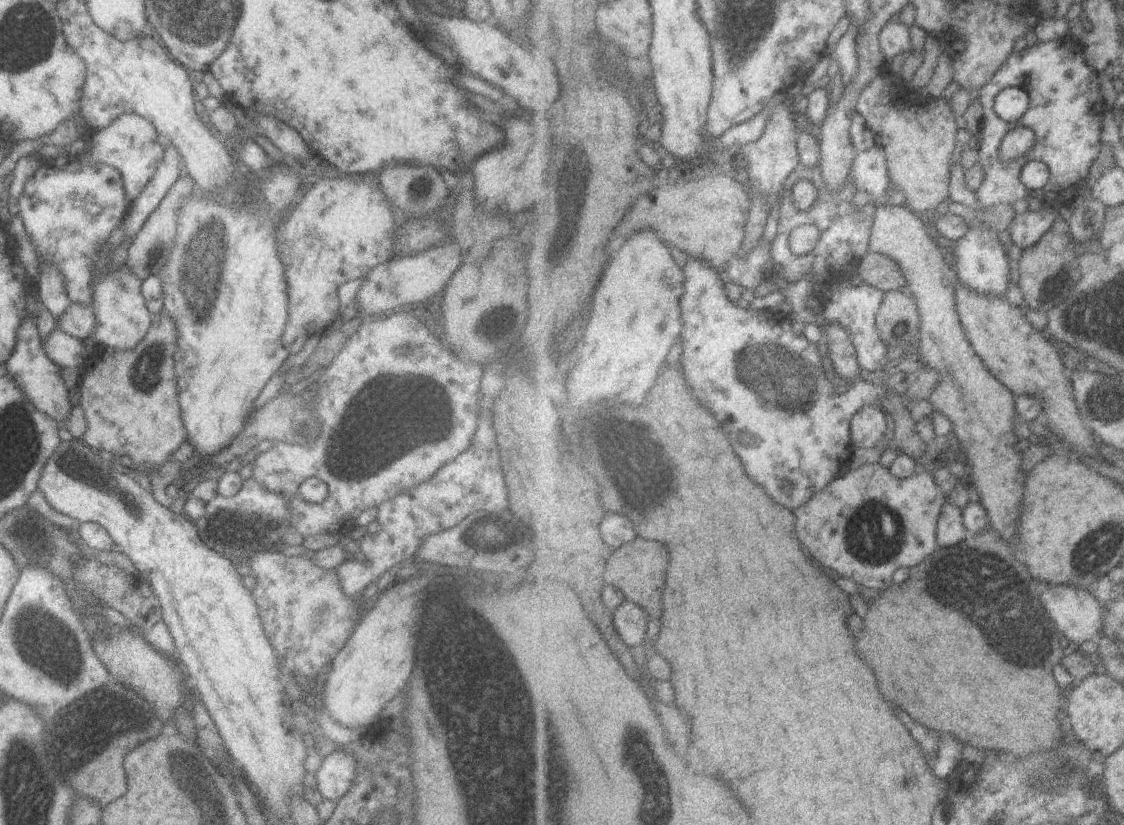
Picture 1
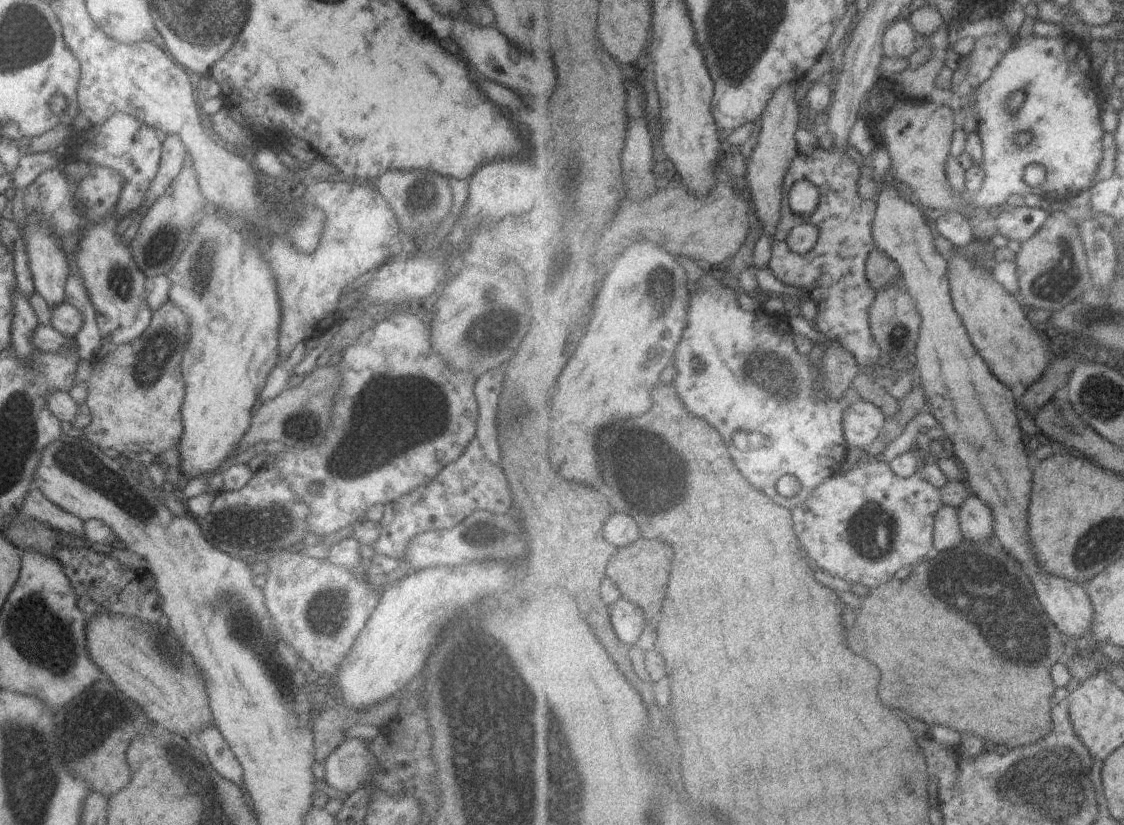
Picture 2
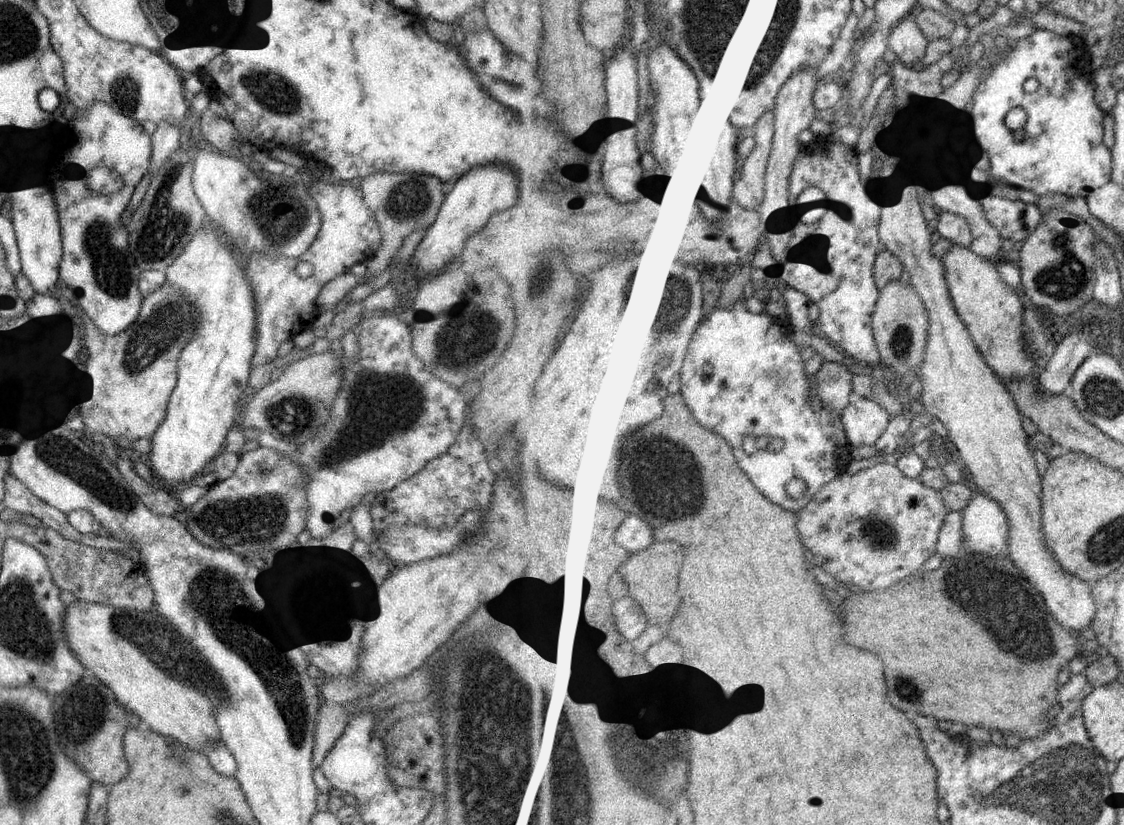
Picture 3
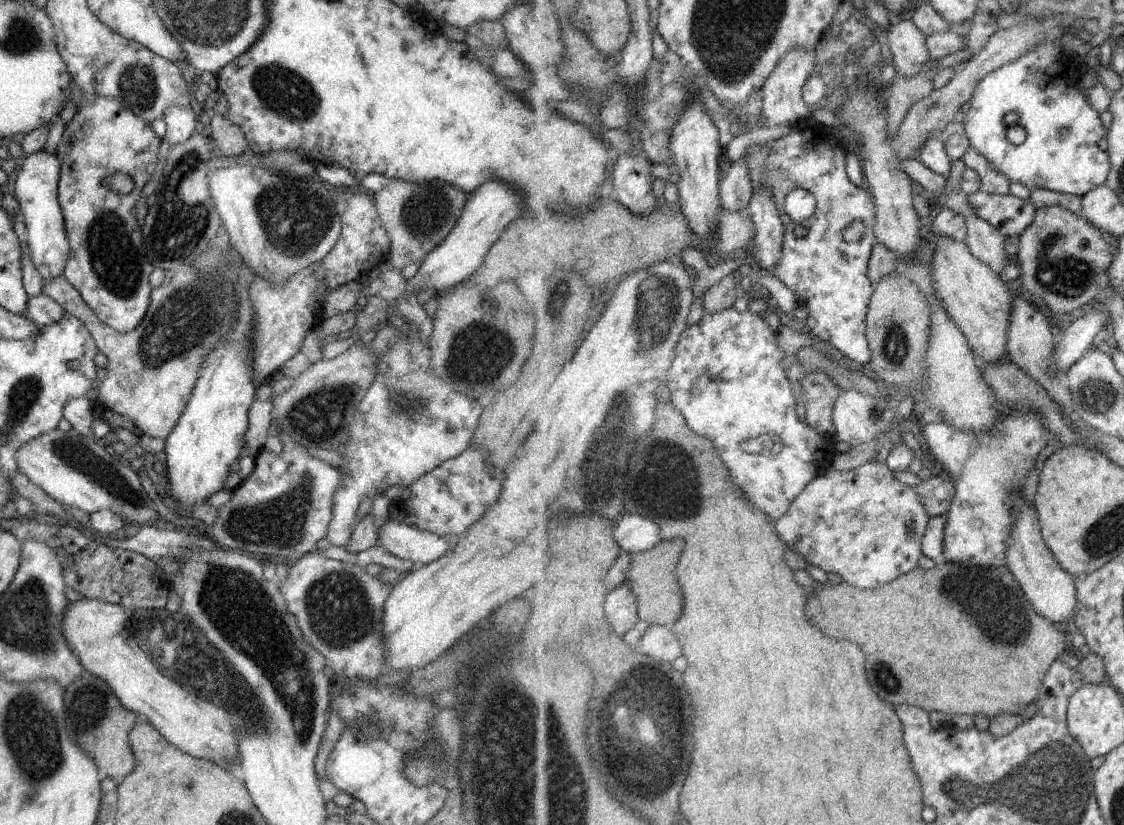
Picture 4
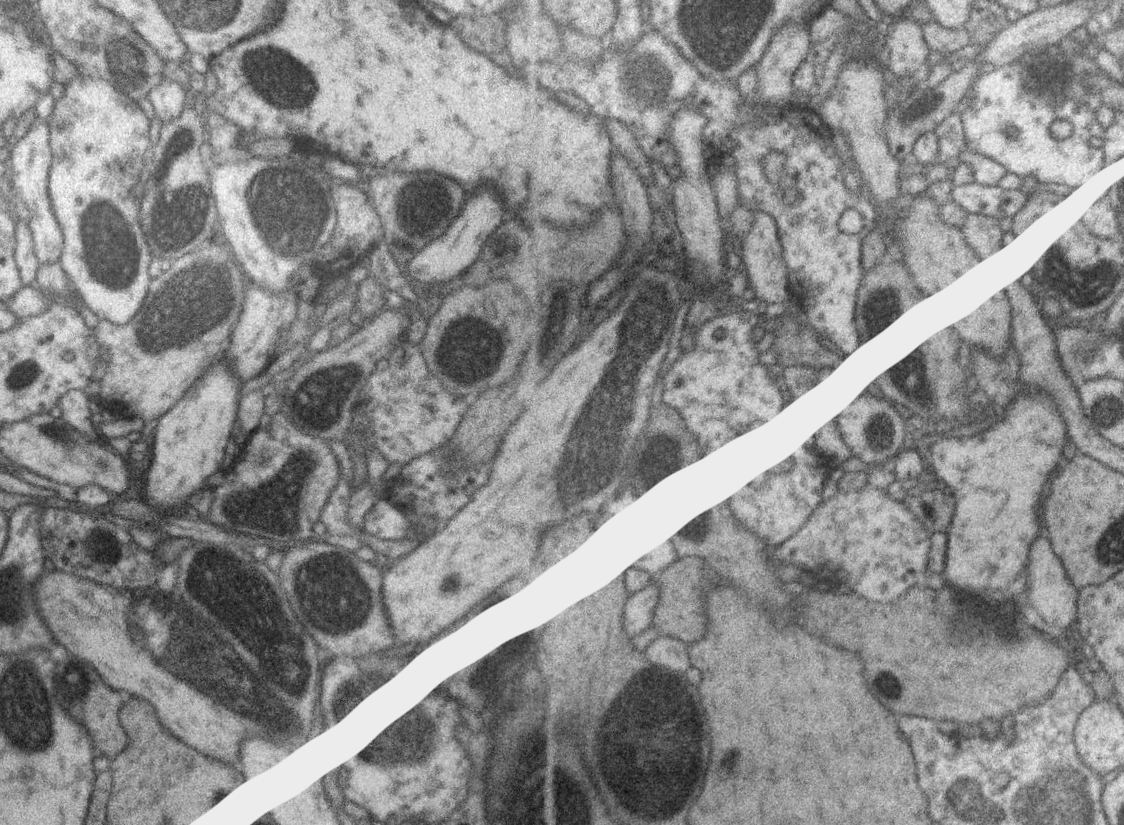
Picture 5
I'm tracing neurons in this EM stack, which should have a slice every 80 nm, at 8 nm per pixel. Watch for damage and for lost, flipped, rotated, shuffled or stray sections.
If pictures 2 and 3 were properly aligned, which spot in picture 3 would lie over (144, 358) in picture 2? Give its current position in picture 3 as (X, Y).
(132, 355)

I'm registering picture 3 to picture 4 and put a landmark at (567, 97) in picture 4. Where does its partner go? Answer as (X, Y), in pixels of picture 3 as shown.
(553, 93)

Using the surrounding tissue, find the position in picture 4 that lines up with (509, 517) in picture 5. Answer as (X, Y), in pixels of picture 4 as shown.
(520, 532)

